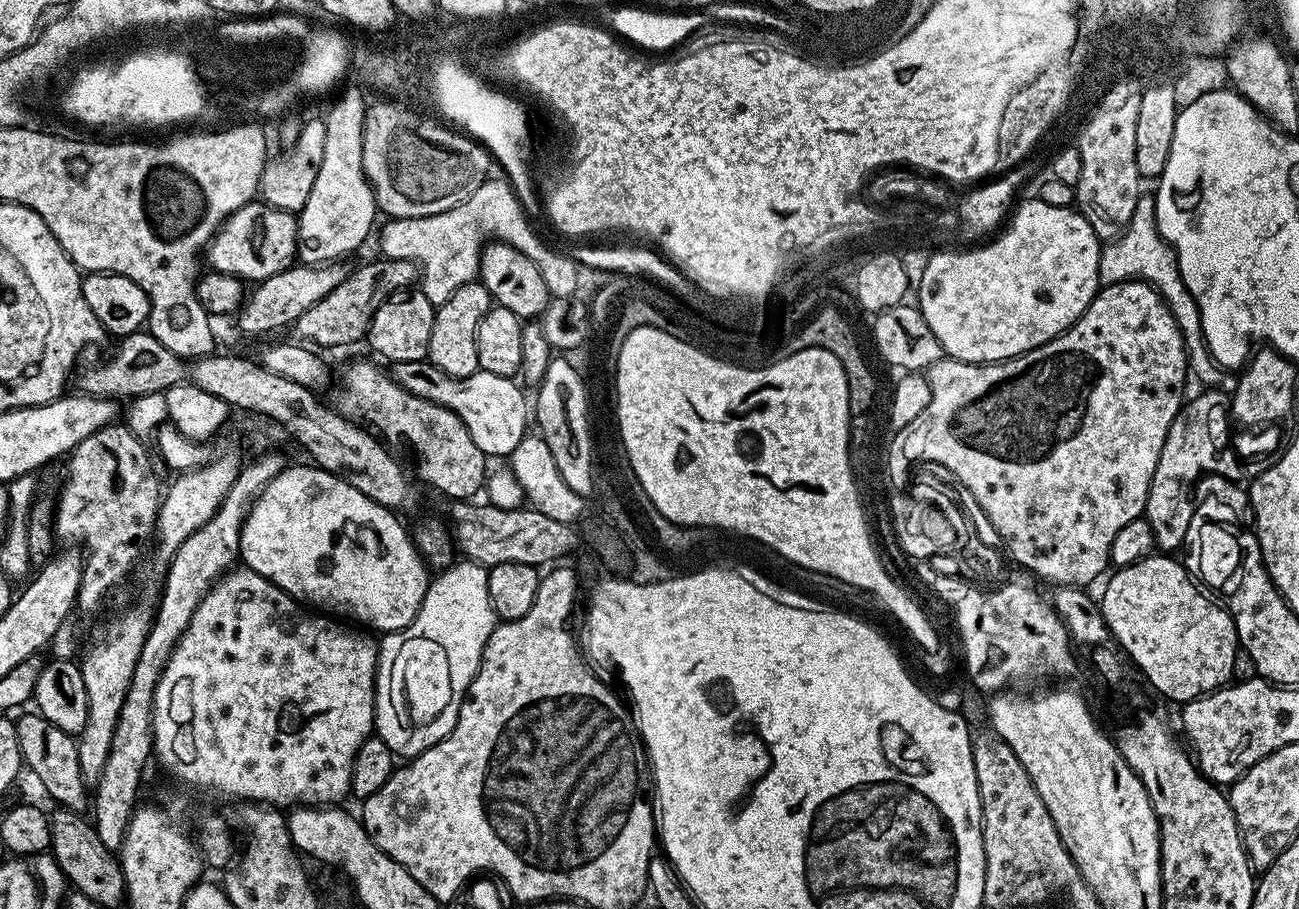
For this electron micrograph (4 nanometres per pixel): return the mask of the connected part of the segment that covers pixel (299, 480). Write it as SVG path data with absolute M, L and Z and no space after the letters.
M305 462L305 464L296 464L293 468L292 465L285 466L264 487L262 494L258 494L258 498L252 504L248 516L244 519L244 525L240 531L239 559L242 561L243 567L262 574L262 578L266 578L271 584L278 586L283 592L288 593L289 596L294 596L301 602L307 602L313 609L323 609L325 613L335 614L337 617L349 616L350 619L357 620L360 624L365 624L365 626L360 625L365 629L377 628L380 634L403 632L404 627L418 614L418 610L422 606L424 595L430 583L430 569L424 563L420 552L416 549L409 529L407 532L400 525L399 518L401 519L393 509L383 508L378 502L366 498L366 494L354 490L354 486L350 486L346 481L340 479L339 476L330 474L325 468L315 467L308 462Z

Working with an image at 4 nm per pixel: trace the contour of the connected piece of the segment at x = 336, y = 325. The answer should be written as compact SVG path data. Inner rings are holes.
M379 258L364 264L361 268L352 268L348 276L322 302L314 302L302 318L298 318L294 325L301 341L315 346L317 349L344 348L347 344L356 344L365 339L372 315L396 292L411 289L418 280L418 269L414 262L409 260L389 260ZM309 340L309 341L308 341ZM317 344L317 345L316 345Z

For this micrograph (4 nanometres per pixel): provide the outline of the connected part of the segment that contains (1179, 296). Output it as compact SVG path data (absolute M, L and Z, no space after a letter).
M1141 195L1138 206L1134 206L1134 214L1128 225L1115 240L1103 245L1100 253L1100 279L1105 285L1121 284L1127 280L1145 280L1152 285L1174 314L1174 322L1178 322L1178 330L1182 334L1184 348L1188 352L1188 367L1191 375L1197 376L1204 383L1205 389L1225 394L1236 391L1237 377L1229 369L1220 367L1208 353L1198 306L1190 290L1186 290L1186 282L1182 282L1176 253L1160 236L1156 225L1156 202L1151 195Z

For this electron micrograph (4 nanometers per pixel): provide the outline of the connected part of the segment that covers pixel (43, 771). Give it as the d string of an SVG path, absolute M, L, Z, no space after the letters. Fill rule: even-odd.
M29 710L21 719L17 719L16 730L17 737L20 740L21 754L23 763L27 771L30 770L36 775L36 780L53 796L55 802L61 808L69 808L71 812L87 813L90 808L90 785L84 781L82 766L78 764L78 746L76 745L77 737L71 732L63 732L54 722L50 722L45 716L40 715L35 710Z

